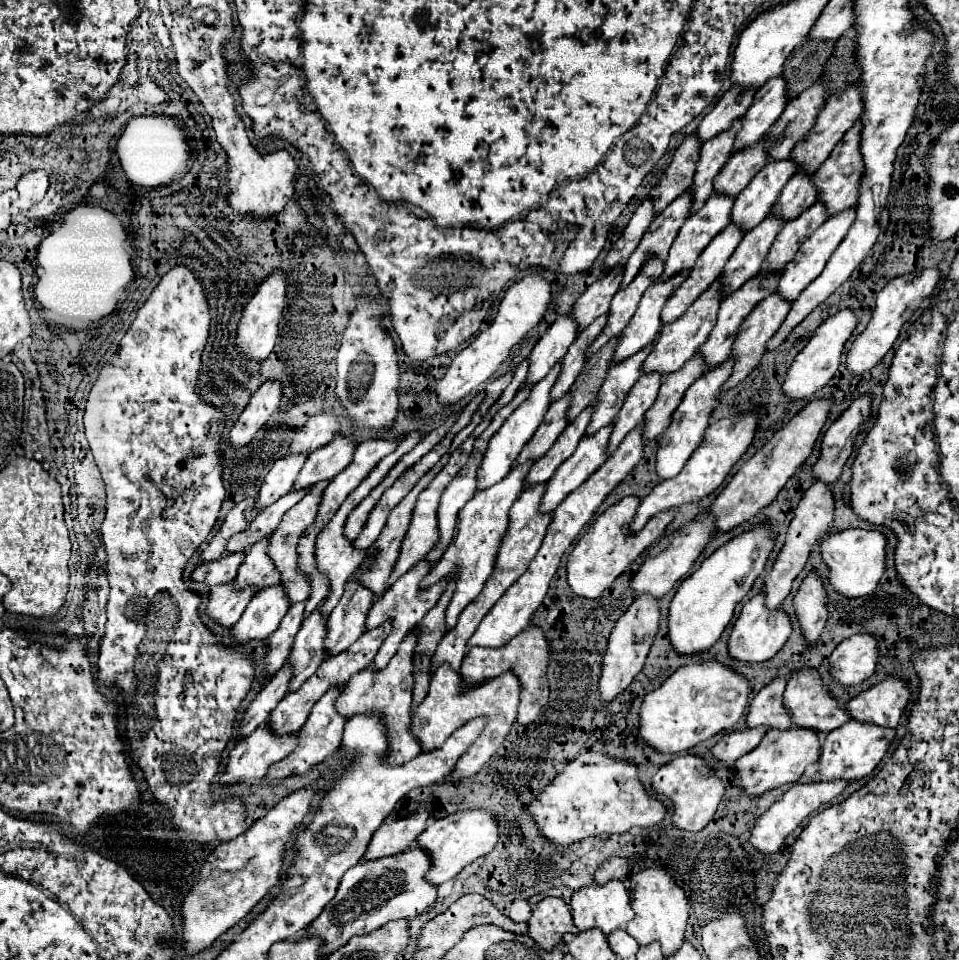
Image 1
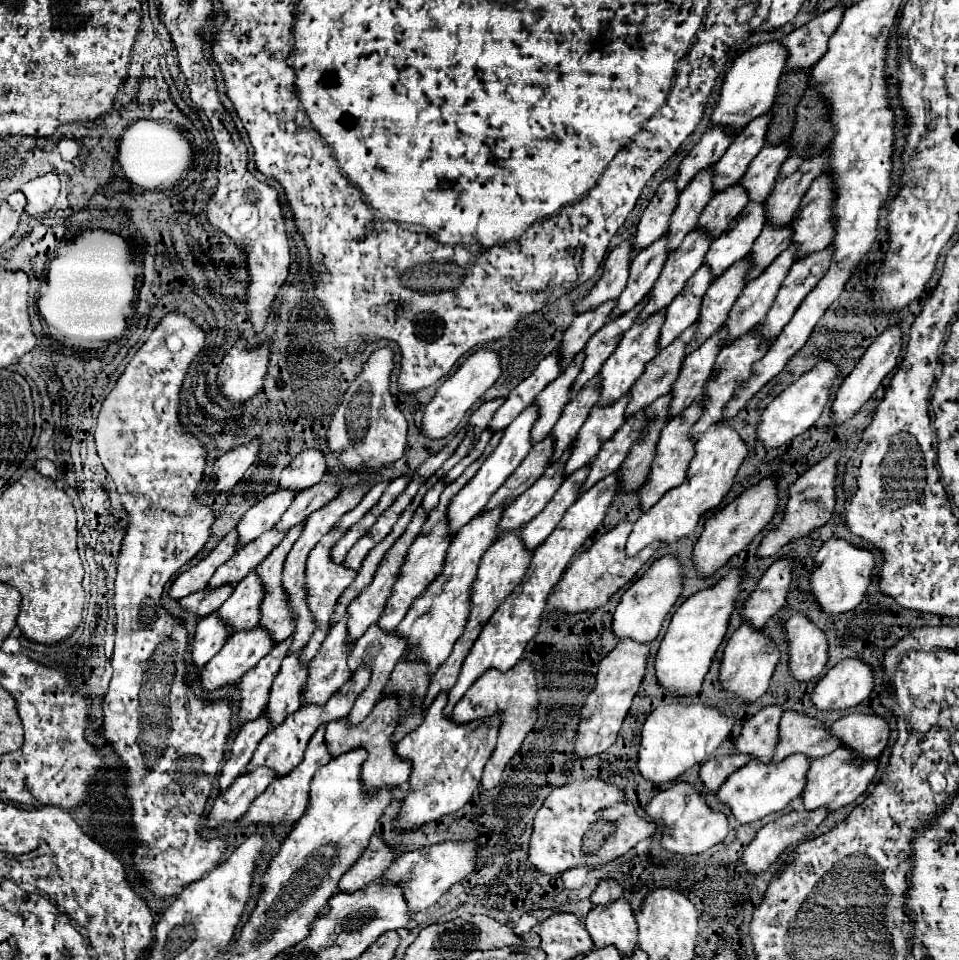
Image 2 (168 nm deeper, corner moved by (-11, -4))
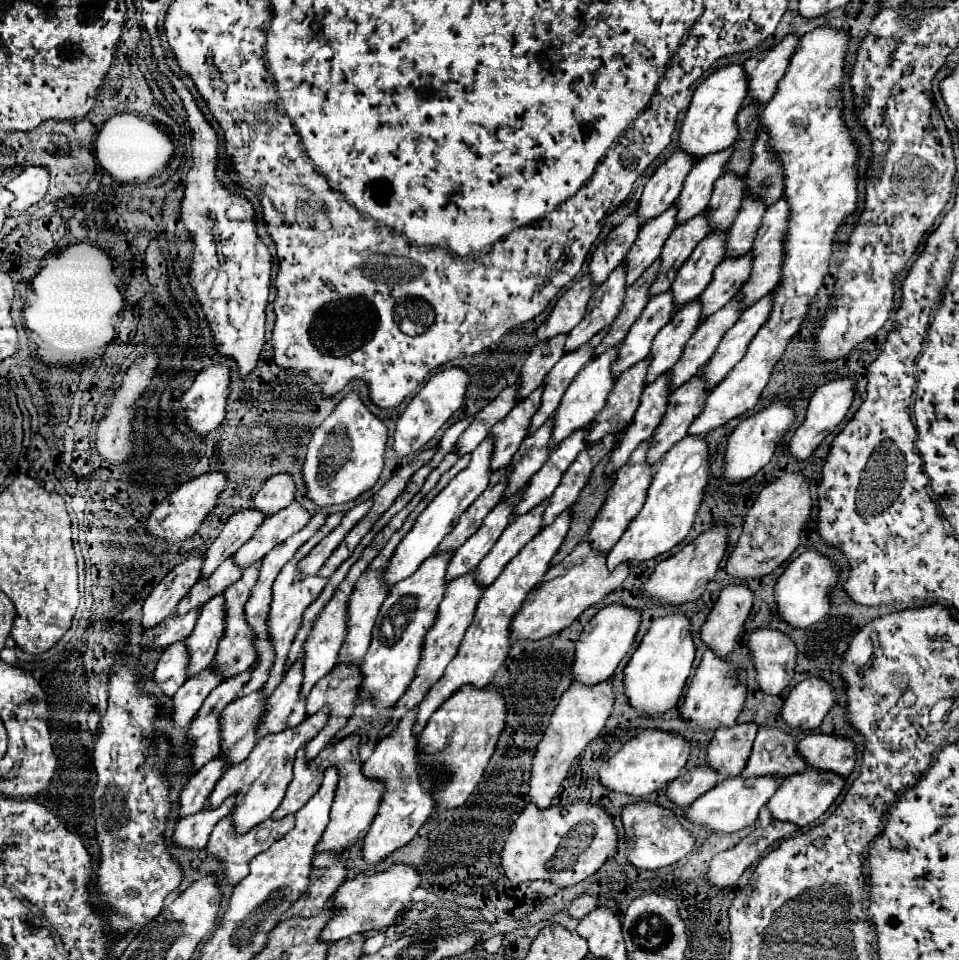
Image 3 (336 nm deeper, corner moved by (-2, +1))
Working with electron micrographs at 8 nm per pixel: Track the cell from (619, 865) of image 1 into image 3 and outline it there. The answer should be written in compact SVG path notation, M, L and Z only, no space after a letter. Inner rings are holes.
M582 894L582 896L578 896L576 900L572 900L568 912L570 912L574 918L580 920L580 918L584 918L586 914L590 914L596 906L598 906L598 900L596 900L594 896L590 896L590 894Z

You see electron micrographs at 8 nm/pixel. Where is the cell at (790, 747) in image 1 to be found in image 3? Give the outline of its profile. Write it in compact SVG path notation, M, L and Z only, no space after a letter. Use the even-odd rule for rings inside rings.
M728 776L722 782L718 782L712 790L702 794L694 804L690 804L686 816L696 822L706 826L712 832L736 832L742 830L744 826L754 824L758 818L758 812L762 806L768 804L768 800L776 794L782 778L778 776L760 776L760 778L744 778L744 776Z

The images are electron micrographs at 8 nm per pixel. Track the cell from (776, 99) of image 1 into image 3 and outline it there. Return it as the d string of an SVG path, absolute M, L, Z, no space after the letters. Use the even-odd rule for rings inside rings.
M732 146L704 156L692 166L684 182L684 188L678 196L678 222L692 218L694 214L698 214L698 210L706 210L714 182L722 176L730 154L732 154Z

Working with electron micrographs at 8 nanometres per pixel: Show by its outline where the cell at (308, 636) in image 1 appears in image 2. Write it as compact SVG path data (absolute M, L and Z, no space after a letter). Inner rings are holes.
M291 653L283 659L281 671L271 685L271 699L263 709L263 715L271 719L271 727L277 727L301 707L301 687L307 681L307 667L299 663L299 653Z

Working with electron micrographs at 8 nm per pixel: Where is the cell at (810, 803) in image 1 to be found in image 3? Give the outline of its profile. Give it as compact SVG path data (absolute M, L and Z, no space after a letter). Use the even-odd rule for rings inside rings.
M772 820L766 828L758 826L752 834L742 838L734 848L720 852L712 858L710 870L708 870L708 880L716 888L728 888L732 886L744 870L758 860L774 842L792 836L798 832L798 826L794 822L782 822L782 820Z

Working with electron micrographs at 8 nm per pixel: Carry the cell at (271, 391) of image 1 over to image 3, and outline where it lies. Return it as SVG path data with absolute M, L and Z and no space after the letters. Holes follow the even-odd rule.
M216 470L206 472L206 474L200 474L192 482L180 484L166 500L162 500L154 508L154 512L150 514L150 518L146 522L146 530L152 536L160 536L160 538L166 538L170 542L172 540L184 540L184 538L192 536L200 528L204 516L216 506L218 496L226 488L226 484L228 484L228 476L222 474L222 472L216 472Z

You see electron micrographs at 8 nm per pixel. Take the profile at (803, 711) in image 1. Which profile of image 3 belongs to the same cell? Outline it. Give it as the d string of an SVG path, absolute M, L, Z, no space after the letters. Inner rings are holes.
M762 726L754 740L752 756L742 772L742 776L762 776L762 774L778 774L790 776L806 770L806 760L798 754L796 738L778 728L778 726Z

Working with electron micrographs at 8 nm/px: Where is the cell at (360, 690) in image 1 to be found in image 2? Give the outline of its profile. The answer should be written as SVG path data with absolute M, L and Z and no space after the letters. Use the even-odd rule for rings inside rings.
M393 695L389 697L383 697L377 701L377 705L373 707L373 711L367 715L367 719L355 727L347 727L347 719L339 719L335 723L329 723L325 727L325 743L331 751L333 757L337 755L343 755L347 751L353 751L353 749L367 749L367 759L361 767L361 779L363 779L363 789L373 795L375 791L383 789L383 787L401 787L409 781L409 775L411 775L411 763L401 759L393 749L393 743L391 743L391 733L395 731L397 727L397 721L399 721L399 699L395 699Z

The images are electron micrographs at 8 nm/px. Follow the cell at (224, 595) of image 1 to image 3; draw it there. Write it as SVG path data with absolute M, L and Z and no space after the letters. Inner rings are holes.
M186 640L174 642L168 646L154 670L154 678L160 684L162 692L172 696L186 682L186 666L190 662L190 654L186 648Z

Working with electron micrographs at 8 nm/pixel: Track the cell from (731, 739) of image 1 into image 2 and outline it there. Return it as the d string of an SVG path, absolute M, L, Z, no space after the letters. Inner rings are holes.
M729 755L729 757L717 757L701 765L699 769L699 781L705 785L709 793L717 791L731 773L735 773L739 767L747 765L749 757L747 755Z

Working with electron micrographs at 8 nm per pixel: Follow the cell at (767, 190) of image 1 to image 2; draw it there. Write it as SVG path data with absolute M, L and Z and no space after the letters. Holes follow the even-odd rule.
M747 203L739 219L735 219L735 223L731 223L731 227L727 227L727 231L719 239L715 239L703 263L711 267L711 273L715 277L723 275L723 271L727 271L731 263L737 263L749 253L763 225L765 225L765 205Z

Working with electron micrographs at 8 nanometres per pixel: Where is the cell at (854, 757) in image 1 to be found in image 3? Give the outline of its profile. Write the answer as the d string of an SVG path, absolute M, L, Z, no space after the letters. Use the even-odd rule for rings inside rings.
M808 768L800 774L792 774L790 778L784 778L778 792L770 798L768 808L772 816L778 820L790 820L790 822L796 822L798 826L808 826L832 806L832 802L840 796L842 788L844 788L844 776L834 774L830 770Z

